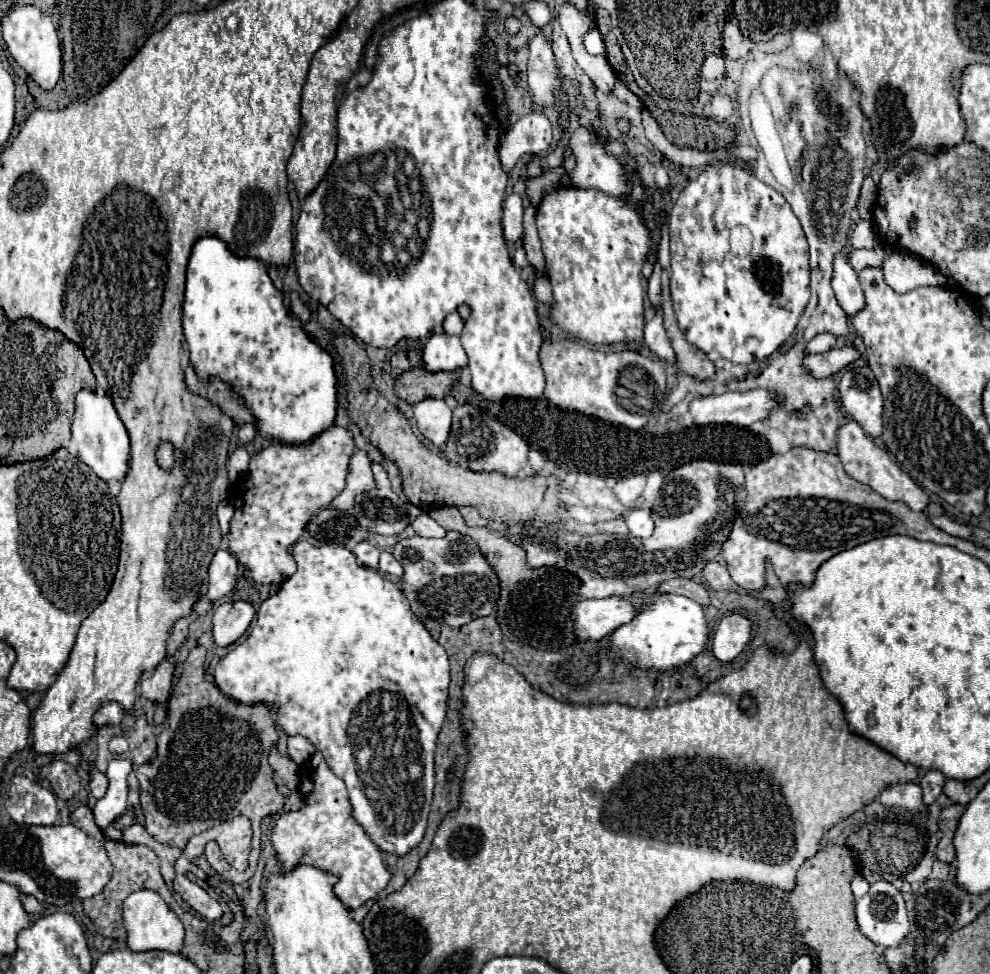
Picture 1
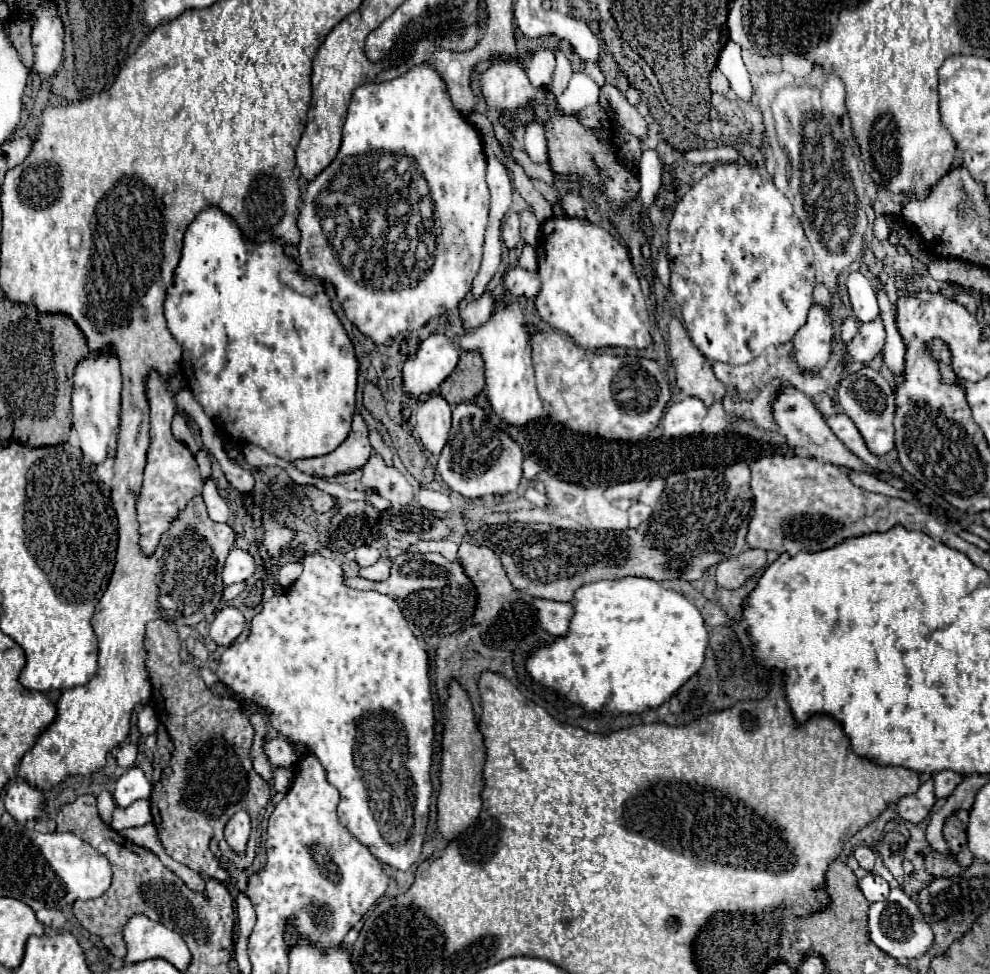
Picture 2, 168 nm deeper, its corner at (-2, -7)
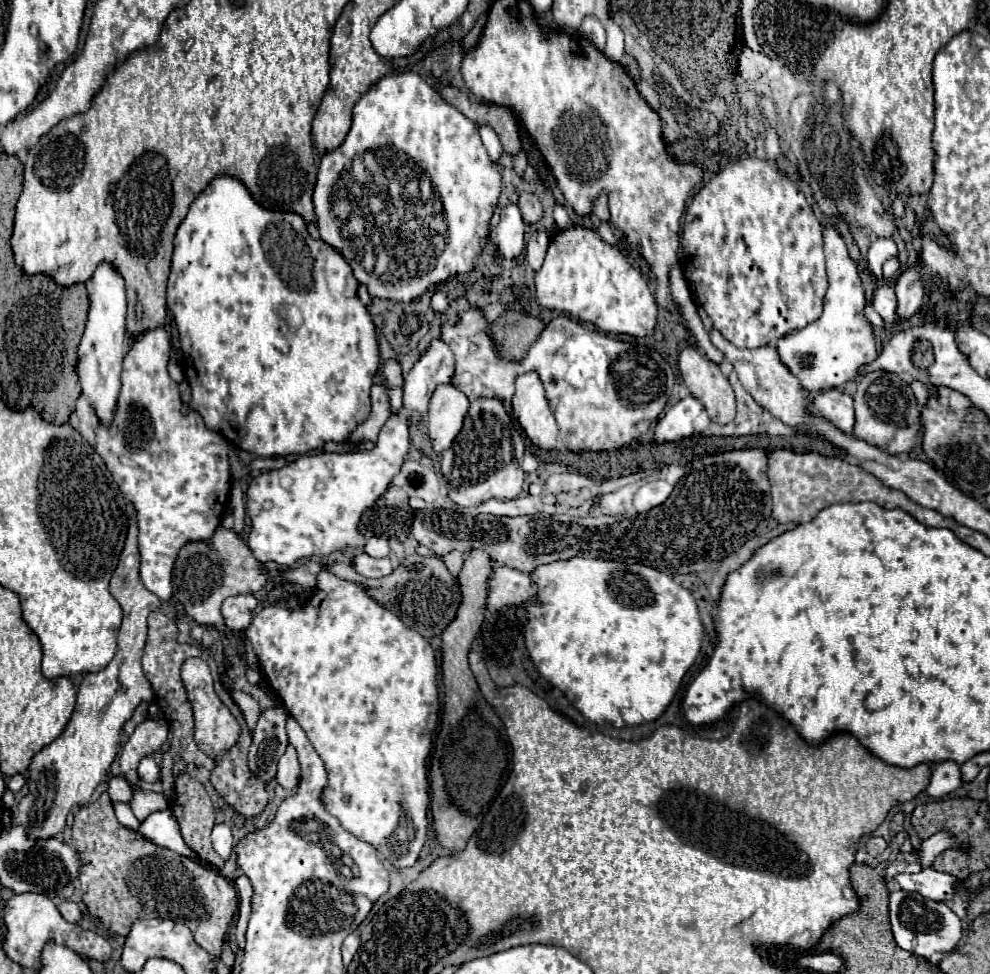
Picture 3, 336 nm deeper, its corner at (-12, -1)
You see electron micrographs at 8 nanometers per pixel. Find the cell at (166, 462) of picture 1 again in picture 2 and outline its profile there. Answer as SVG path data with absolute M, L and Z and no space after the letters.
M152 371L146 379L146 397L150 405L150 449L144 467L142 491L136 501L136 513L140 523L140 553L152 555L160 537L168 531L172 521L178 519L180 511L186 509L188 501L202 495L202 477L194 453L188 449L188 445L174 439L170 431L170 421L176 415L176 403L174 395L166 389L166 383L156 371Z

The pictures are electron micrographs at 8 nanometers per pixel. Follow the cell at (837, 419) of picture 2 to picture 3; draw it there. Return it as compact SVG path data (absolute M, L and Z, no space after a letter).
M830 389L830 391L816 395L810 401L808 411L816 413L820 417L826 417L832 425L836 425L838 429L842 429L846 433L852 433L854 421L856 421L852 403L854 403L854 399L848 393L842 393L838 389Z

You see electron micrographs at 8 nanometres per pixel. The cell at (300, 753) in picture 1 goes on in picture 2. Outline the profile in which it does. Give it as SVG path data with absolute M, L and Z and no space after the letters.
M266 737L264 739L264 755L274 767L294 767L294 761L298 761L298 755L294 747L284 737Z

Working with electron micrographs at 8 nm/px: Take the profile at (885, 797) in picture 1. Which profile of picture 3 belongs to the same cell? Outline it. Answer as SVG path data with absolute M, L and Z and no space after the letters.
M944 761L940 763L934 773L932 773L932 779L930 779L930 785L928 789L924 791L928 797L934 797L934 799L940 799L952 791L956 791L958 787L962 785L962 779L960 779L960 765L954 763L954 761Z

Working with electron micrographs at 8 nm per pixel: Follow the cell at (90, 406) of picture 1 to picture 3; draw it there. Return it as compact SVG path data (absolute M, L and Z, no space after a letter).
M100 263L94 271L90 283L90 313L82 343L78 347L78 377L82 385L82 395L86 395L96 417L104 427L112 425L112 415L116 411L116 399L120 393L122 361L126 355L126 293L124 281L116 269L108 263Z

